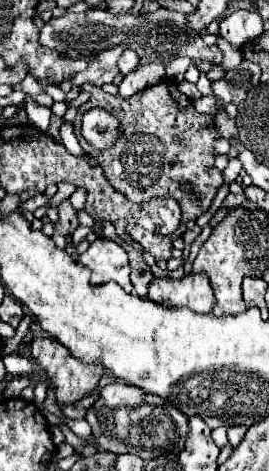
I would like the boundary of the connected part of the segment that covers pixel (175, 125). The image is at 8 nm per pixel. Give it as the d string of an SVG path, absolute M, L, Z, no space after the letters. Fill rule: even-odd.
M162 81L158 85L152 85L140 93L136 93L136 107L132 103L122 103L116 95L108 95L100 88L90 84L82 85L80 92L92 93L92 103L112 115L120 121L118 138L110 151L96 151L92 145L84 141L80 135L82 115L90 109L90 100L80 106L76 118L72 122L75 135L78 138L86 155L100 161L100 167L104 169L104 175L112 187L116 187L122 195L128 195L130 201L148 201L152 197L170 195L176 197L182 207L180 226L171 237L160 237L154 233L146 233L144 229L128 229L130 235L154 257L170 257L172 251L172 239L181 238L186 231L186 223L196 219L204 211L210 209L212 199L218 191L218 187L224 183L222 173L214 167L214 141L220 137L212 117L202 115L194 109L192 101L182 95L172 81ZM136 121L136 123L132 123ZM186 137L188 147L180 147L178 139ZM186 181L186 183L184 183ZM184 185L184 195L182 195Z

